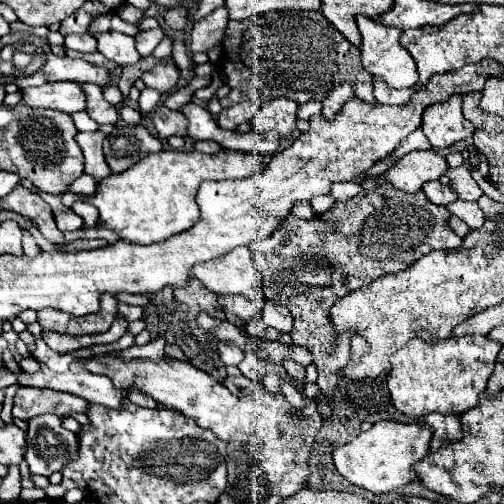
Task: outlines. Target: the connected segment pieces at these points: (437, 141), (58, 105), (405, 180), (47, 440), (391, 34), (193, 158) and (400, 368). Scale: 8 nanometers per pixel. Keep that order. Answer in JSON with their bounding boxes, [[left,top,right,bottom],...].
[[420,96,474,148],[22,82,86,114],[384,150,448,192],[26,416,78,476],[356,14,418,88],[86,150,262,244],[388,336,500,416]]

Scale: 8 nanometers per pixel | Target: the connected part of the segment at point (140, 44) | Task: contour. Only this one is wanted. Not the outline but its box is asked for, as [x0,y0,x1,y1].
[136,28,164,54]

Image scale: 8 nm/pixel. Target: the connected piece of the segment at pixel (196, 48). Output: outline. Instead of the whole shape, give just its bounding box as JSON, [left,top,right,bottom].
[190,6,228,54]

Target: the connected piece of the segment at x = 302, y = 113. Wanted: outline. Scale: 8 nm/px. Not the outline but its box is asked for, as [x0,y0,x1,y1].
[298,100,322,120]

